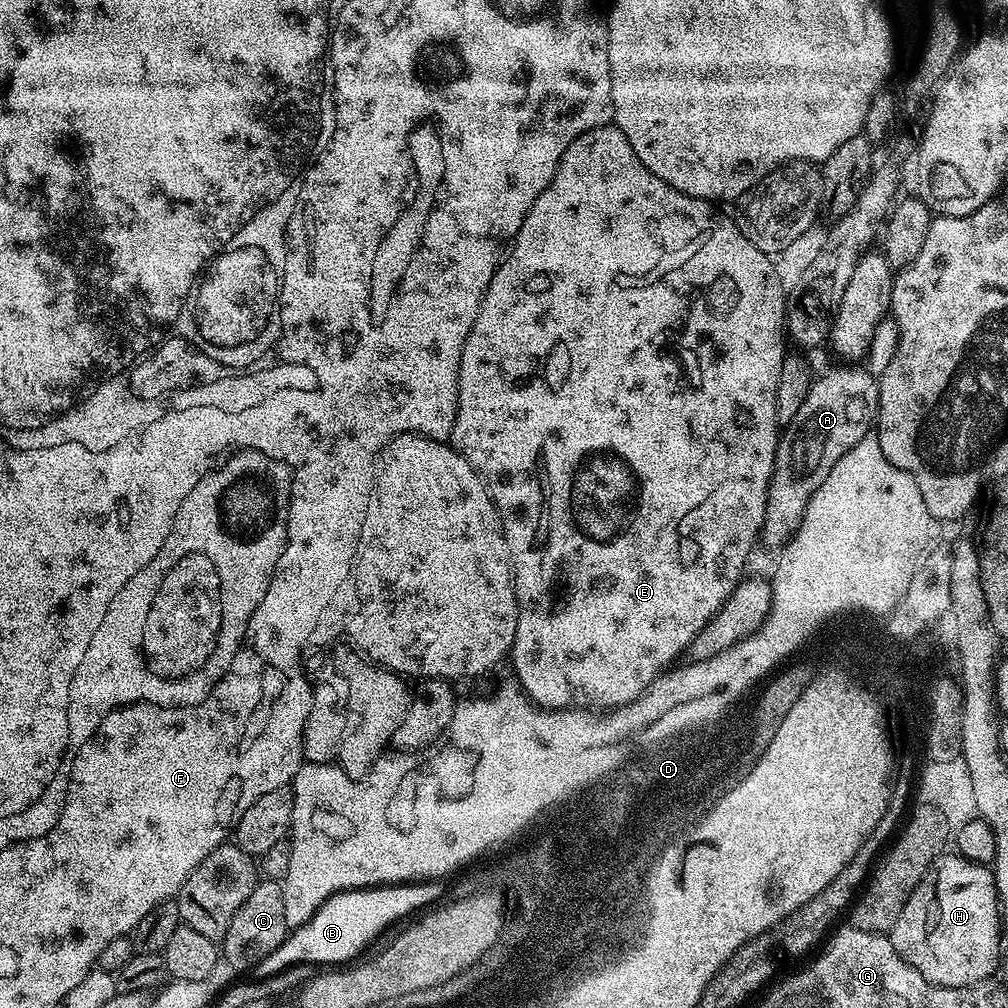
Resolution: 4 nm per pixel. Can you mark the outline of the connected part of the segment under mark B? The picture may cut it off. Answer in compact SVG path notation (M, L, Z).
M437 880L423 882L402 882L398 885L373 886L367 889L353 889L347 892L337 892L320 905L319 910L307 920L293 929L287 939L276 949L271 949L256 966L253 974L257 979L263 980L281 974L292 967L309 966L308 964L320 964L316 966L340 966L354 959L382 930L386 929L396 920L418 910L425 909L428 905L437 903L443 895Z

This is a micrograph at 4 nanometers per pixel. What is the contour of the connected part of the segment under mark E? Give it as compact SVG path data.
M610 123L610 124L603 124L603 125L602 125L602 126L598 126L598 127L597 127L597 128L595 128L595 130L593 130L593 131L592 131L592 132L587 132L587 133L586 133L586 134L578 134L578 138L574 138L574 142L570 142L570 146L569 146L569 147L568 147L568 149L567 149L567 150L566 150L566 154L562 154L562 158L561 158L561 159L560 159L560 165L559 165L559 166L558 166L558 170L557 170L557 171L556 171L556 173L555 173L555 174L554 174L554 178L553 178L553 179L552 179L552 181L551 181L551 182L550 182L550 186L546 186L546 190L542 190L542 194L538 194L538 198L537 198L537 199L536 199L536 202L535 202L535 204L534 204L534 206L533 206L533 207L532 207L532 209L531 209L531 210L530 210L530 211L528 211L528 213L527 213L527 214L526 214L526 218L525 218L525 219L524 219L524 221L523 221L523 222L522 222L522 226L521 226L521 227L520 227L520 229L519 229L519 230L518 230L518 234L517 234L517 235L516 235L516 236L515 236L515 237L514 237L514 239L513 239L513 240L512 240L512 241L511 241L511 244L510 244L510 247L509 247L509 248L508 248L508 249L507 249L507 252L506 252L506 255L505 255L505 256L504 256L504 257L503 257L503 259L501 259L501 261L500 261L500 265L498 265L498 266L497 266L497 268L496 268L496 273L495 273L495 274L494 274L494 278L490 278L490 286L489 286L489 287L488 287L488 289L487 289L487 290L486 290L486 294L485 294L485 295L484 295L484 297L483 297L483 298L482 298L482 306L481 306L481 307L480 307L480 317L478 317L478 318L477 318L477 320L476 320L476 321L475 321L475 322L474 322L474 326L473 326L473 327L472 327L472 329L471 329L471 330L470 330L470 334L469 334L469 335L468 335L468 337L467 337L467 338L466 338L466 342L465 342L465 343L464 343L464 349L463 349L463 350L462 350L462 358L461 358L461 359L460 359L460 389L459 389L459 390L458 390L458 402L459 402L459 403L460 403L460 406L459 406L459 408L457 408L457 409L456 409L456 427L455 427L455 429L454 429L454 435L453 435L453 436L452 436L452 437L451 437L451 440L450 440L450 443L451 443L451 445L452 445L452 447L453 447L453 448L455 448L455 449L456 449L456 451L458 451L458 452L461 452L461 454L462 454L462 455L463 455L463 456L464 456L464 457L465 457L465 458L466 458L466 459L468 459L468 461L469 461L469 462L470 462L470 466L474 466L474 467L475 467L475 468L476 468L476 471L477 471L477 472L479 472L479 474L480 474L480 478L481 478L481 480L483 480L483 481L484 481L484 483L485 483L485 485L486 485L486 487L487 487L487 490L488 490L488 494L489 494L489 496L491 496L491 498L492 498L492 501L494 501L494 503L495 503L495 504L496 504L496 508L497 508L497 509L498 509L498 511L499 511L499 512L500 512L500 521L501 521L501 522L502 522L502 523L503 523L503 524L504 524L504 537L505 537L505 538L506 538L506 546L507 546L507 547L508 547L508 555L509 555L509 556L511 556L511 557L512 557L512 585L513 585L513 586L514 586L514 590L515 590L515 591L516 591L516 600L517 600L517 601L518 601L518 610L519 610L519 611L520 611L520 613L519 613L519 614L518 614L518 626L517 626L517 627L516 627L516 633L515 633L515 634L514 634L514 642L513 642L513 643L512 643L512 650L511 650L511 653L510 653L510 661L511 661L511 660L512 660L512 668L513 668L513 670L514 670L514 671L516 671L516 676L517 676L517 677L516 677L516 676L515 676L515 679L516 679L516 680L517 680L517 681L518 681L518 683L519 683L519 685L520 685L520 687L521 687L521 688L523 688L523 689L524 689L524 691L525 691L525 693L526 693L526 695L527 695L527 697L528 697L528 699L529 699L529 701L531 701L531 703L532 703L532 704L534 704L534 705L536 705L536 706L539 706L539 707L540 707L540 708L541 708L541 709L544 709L544 710L564 710L564 709L567 709L567 708L568 708L568 707L569 707L569 706L572 706L572 705L576 705L576 706L583 706L583 707L584 707L584 708L585 708L585 709L588 709L588 710L613 710L613 709L615 709L615 708L621 708L621 707L622 707L622 706L623 706L623 704L629 704L629 703L630 703L630 701L632 701L632 700L637 700L637 699L638 699L638 698L639 698L639 697L640 697L640 695L641 695L641 694L642 694L642 693L644 693L644 692L645 692L645 690L647 690L647 689L648 689L648 688L649 688L649 687L650 687L650 686L651 686L651 685L652 685L652 684L653 684L653 682L655 682L655 681L656 681L656 677L657 677L657 676L659 676L659 675L660 675L660 673L661 673L661 672L663 672L663 671L665 671L665 669L667 669L667 668L668 668L668 667L669 667L669 665L671 665L671 664L672 664L672 663L673 663L673 662L676 662L676 661L672 661L672 662L671 662L671 660L676 660L676 659L678 659L678 658L679 658L679 656L680 656L680 655L681 655L681 657L683 657L683 656L684 656L684 655L685 655L685 653L687 653L687 650L688 650L688 647L689 647L689 646L690 646L690 644L691 644L691 640L692 640L692 639L694 639L694 638L695 638L695 636L696 636L696 635L698 635L698 633L699 633L699 632L700 632L700 631L702 631L702 630L703 630L703 628L705 628L705 627L706 627L706 626L707 626L707 624L708 624L708 623L709 623L709 622L711 622L711 620L712 620L712 618L713 618L713 616L714 616L714 615L715 615L715 614L716 614L716 613L717 613L717 612L719 612L719 610L720 610L720 608L721 608L721 607L722 607L722 606L723 606L723 604L724 604L724 603L725 603L725 602L727 602L727 598L728 598L728 596L729 596L729 595L731 595L731 593L732 593L732 592L733 592L733 590L735 590L735 588L736 588L736 585L737 585L737 584L738 584L738 583L739 583L739 582L740 582L740 581L741 581L741 579L742 579L742 577L743 577L743 576L744 576L744 575L745 575L745 572L746 572L746 570L744 570L744 567L746 567L746 566L747 566L747 564L748 564L748 555L750 555L750 554L751 554L751 552L752 552L752 547L754 547L754 546L755 546L755 544L756 544L756 539L758 539L758 538L759 538L759 536L760 536L760 532L761 532L761 533L762 533L762 529L763 529L763 528L764 528L764 515L765 515L765 514L766 514L766 506L767 506L767 505L768 505L768 487L769 487L769 486L770 486L770 482L771 482L771 481L772 481L772 471L773 471L773 470L774 470L774 466L775 466L775 465L776 465L776 445L777 445L777 443L778 443L778 425L777 425L777 422L776 422L776 395L777 395L777 394L778 394L778 374L779 374L779 373L780 373L780 368L779 368L779 364L781 364L781 363L782 363L782 361L784 361L784 357L785 357L785 355L786 355L786 349L784 349L784 344L785 344L785 345L786 345L786 336L785 336L785 333L784 333L784 331L785 331L785 327L784 327L784 310L785 310L785 307L786 307L786 284L783 284L783 282L782 282L782 281L780 281L780 276L779 276L779 274L778 274L778 273L776 273L776 268L775 268L775 266L774 266L774 265L772 265L772 260L773 260L773 257L772 257L772 256L771 256L771 255L769 255L769 253L767 253L767 252L763 252L763 251L762 251L762 250L758 250L758 246L754 246L754 242L750 242L750 238L746 238L746 234L742 234L742 230L738 230L738 226L737 226L737 225L736 225L736 222L735 222L735 219L733 219L733 217L732 217L732 216L731 216L731 215L729 215L729 213L728 213L728 216L727 216L727 214L726 214L726 213L724 213L724 212L717 212L717 210L716 210L716 209L715 209L715 208L717 208L717 207L716 207L716 206L715 206L715 205L714 205L714 204L713 204L713 203L710 203L710 202L709 202L709 201L707 201L707 200L699 200L699 199L698 199L698 198L694 198L694 197L693 197L693 196L687 196L687 195L686 195L686 194L682 194L682 193L681 193L681 192L679 192L679 191L678 191L678 190L674 190L674 186L670 186L670 185L669 185L669 184L667 184L667 183L666 183L666 182L662 182L662 181L661 181L661 179L660 179L660 178L658 178L658 177L657 177L657 176L655 176L655 174L654 174L654 173L653 173L653 172L651 172L651 170L650 170L650 169L648 169L648 166L647 166L647 164L642 164L642 163L640 163L640 156L639 156L639 155L638 155L638 154L634 154L634 146L633 146L633 145L632 145L632 141L630 141L630 140L628 140L628 139L627 139L627 138L626 138L626 134L622 134L622 130L621 130L621 129L620 129L620 128L618 128L618 127L616 127L616 125L615 125L615 123Z

